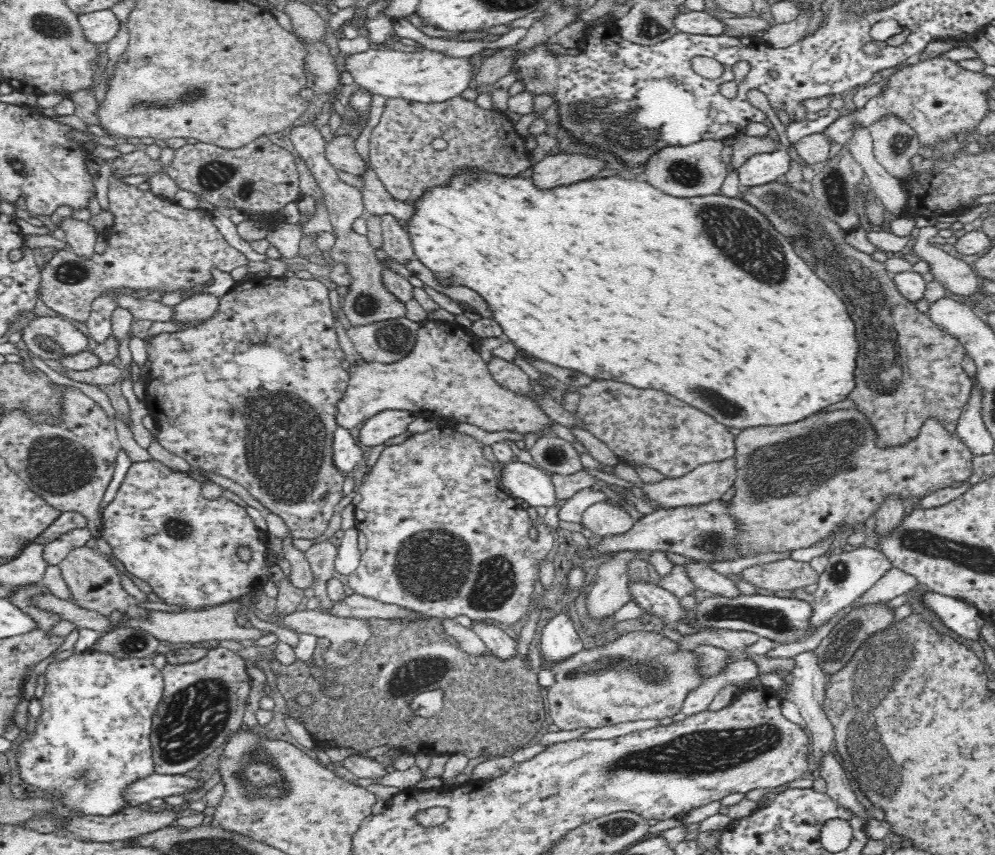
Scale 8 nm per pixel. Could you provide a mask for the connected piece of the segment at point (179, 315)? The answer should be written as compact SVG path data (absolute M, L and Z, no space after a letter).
M206 290L188 297L174 307L174 321L190 322L190 320L200 319L206 321L218 310L221 296L208 293Z

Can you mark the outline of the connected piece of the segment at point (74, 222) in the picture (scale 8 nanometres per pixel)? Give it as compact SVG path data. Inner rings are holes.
M67 216L54 224L56 228L65 232L65 241L69 244L70 250L86 258L90 258L94 254L94 244L96 244L99 232L88 220Z

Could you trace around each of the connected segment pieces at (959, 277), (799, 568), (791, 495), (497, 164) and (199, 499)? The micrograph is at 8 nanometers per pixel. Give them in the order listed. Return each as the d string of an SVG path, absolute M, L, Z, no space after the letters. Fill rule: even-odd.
M924 228L917 236L918 241L913 249L922 260L930 263L934 279L954 292L957 296L972 297L978 288L979 277L970 269L970 265L962 259L958 259L949 253L934 247L928 243L935 236L934 228Z
M789 557L746 568L742 576L746 582L766 588L769 593L786 594L816 583L819 574L809 562Z
M856 409L823 412L810 415L798 422L787 423L786 425L759 426L742 429L735 436L736 467L738 467L735 480L736 494L729 502L731 504L729 512L743 522L743 529L737 536L737 550L739 550L739 554L742 557L756 556L760 552L784 552L784 550L798 550L798 548L812 546L814 542L830 536L836 526L842 526L843 529L846 526L854 526L858 522L864 522L870 514L876 513L880 502L884 502L884 498L890 496L890 494L897 494L902 499L906 499L908 496L926 496L938 489L950 487L954 482L963 482L972 474L972 460L974 457L971 451L958 439L958 435L955 432L952 434L948 433L938 419L928 419L921 426L917 437L912 442L909 442L907 445L897 446L898 448L892 448L892 450L881 450L881 448L876 447L876 443L872 438L874 438L874 429L872 429L870 421L868 421L864 414L856 411Z
M462 95L444 102L416 102L406 98L386 97L380 123L372 129L369 139L370 164L386 190L396 199L411 202L416 200L426 188L444 184L450 180L456 168L481 168L496 174L520 174L532 166L530 151L525 139L517 133L516 124L494 108L483 109Z
M150 460L150 462L136 462L129 468L124 480L121 483L119 490L114 500L106 506L101 516L101 536L109 544L111 552L116 560L120 561L127 572L144 580L150 585L152 592L160 599L160 603L184 607L185 610L200 610L203 607L215 607L234 601L247 595L258 594L261 592L263 585L268 581L270 572L268 571L269 563L266 555L266 535L267 532L258 529L252 518L246 513L246 509L238 506L226 497L220 497L216 500L208 500L201 494L201 485L196 480L188 477L188 474L180 471L174 471L164 466L158 460ZM240 546L248 546L253 550L253 555L248 562L242 561L236 550Z

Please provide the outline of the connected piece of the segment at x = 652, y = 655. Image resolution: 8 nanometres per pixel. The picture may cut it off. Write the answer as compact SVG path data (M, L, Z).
M631 631L592 648L584 648L553 668L555 683L547 692L550 723L561 730L574 730L671 717L680 712L687 694L706 680L700 661L693 650L682 649L680 643L655 631Z

